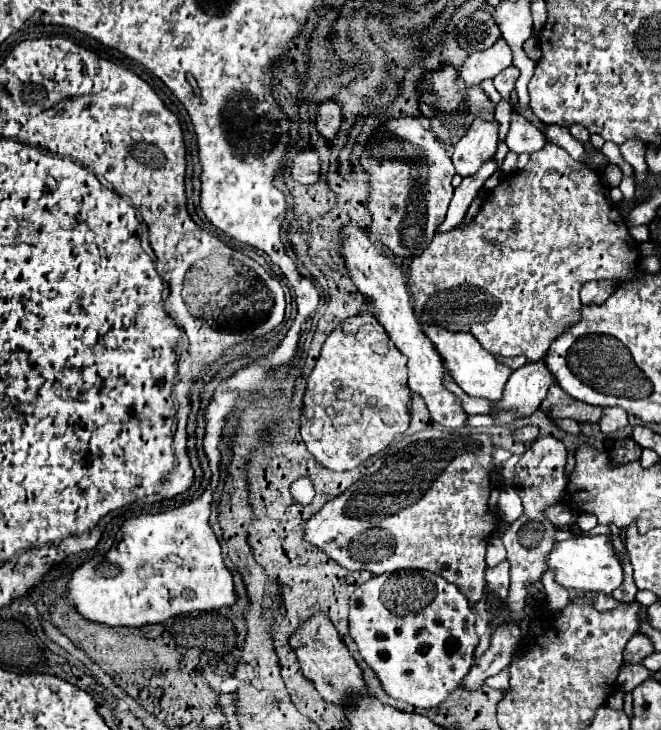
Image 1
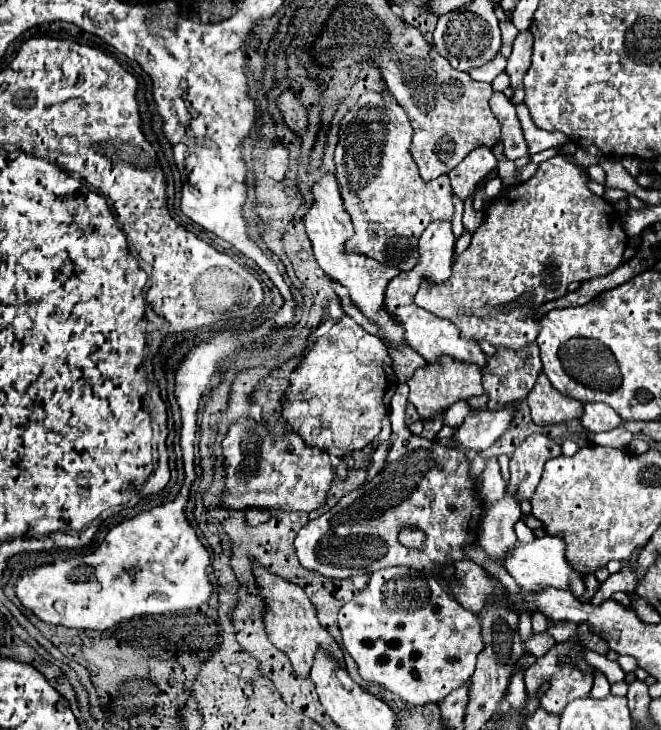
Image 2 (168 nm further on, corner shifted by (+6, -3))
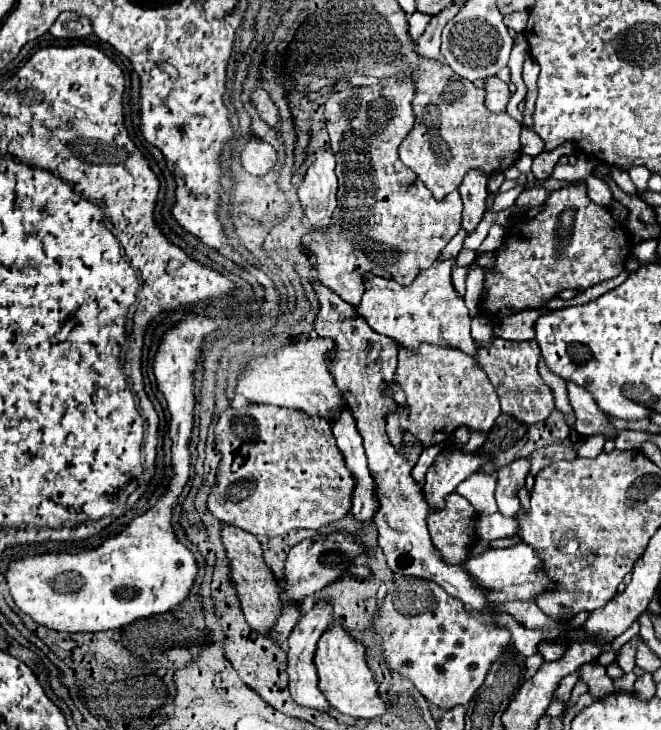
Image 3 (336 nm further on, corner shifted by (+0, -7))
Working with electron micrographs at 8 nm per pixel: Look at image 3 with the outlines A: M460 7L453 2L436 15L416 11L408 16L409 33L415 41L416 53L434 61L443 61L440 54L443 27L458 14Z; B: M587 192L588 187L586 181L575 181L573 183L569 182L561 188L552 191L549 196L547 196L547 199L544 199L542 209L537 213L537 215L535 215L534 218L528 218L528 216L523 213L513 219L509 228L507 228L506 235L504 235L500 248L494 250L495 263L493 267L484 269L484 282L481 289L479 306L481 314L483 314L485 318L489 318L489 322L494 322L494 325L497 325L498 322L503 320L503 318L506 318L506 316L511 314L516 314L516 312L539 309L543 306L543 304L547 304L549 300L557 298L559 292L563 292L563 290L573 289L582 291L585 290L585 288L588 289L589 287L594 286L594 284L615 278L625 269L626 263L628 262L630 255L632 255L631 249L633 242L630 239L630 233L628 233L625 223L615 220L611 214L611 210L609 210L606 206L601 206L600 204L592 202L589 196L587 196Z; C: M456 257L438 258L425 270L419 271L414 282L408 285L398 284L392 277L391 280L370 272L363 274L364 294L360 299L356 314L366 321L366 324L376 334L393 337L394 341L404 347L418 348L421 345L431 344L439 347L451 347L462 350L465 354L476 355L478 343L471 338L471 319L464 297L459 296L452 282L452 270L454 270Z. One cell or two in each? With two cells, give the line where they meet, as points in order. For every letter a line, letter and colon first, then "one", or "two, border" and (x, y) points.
A: two, border (433, 15), (425, 28), (415, 41)
B: one
C: one

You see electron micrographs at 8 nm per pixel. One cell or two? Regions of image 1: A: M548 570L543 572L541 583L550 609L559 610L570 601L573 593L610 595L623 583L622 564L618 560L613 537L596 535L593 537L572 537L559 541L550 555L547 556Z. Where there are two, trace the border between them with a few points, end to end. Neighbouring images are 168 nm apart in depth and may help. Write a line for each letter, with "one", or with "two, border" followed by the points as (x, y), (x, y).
A: two, border (548, 570), (552, 569), (555, 574), (554, 578), (572, 593)

